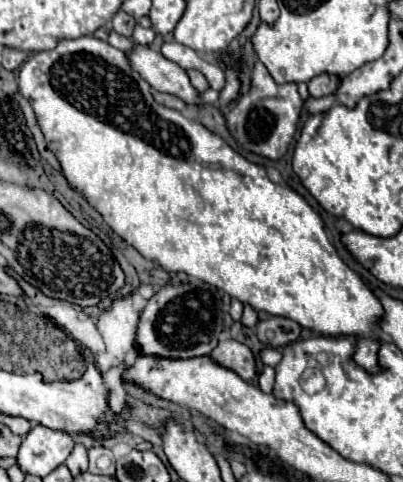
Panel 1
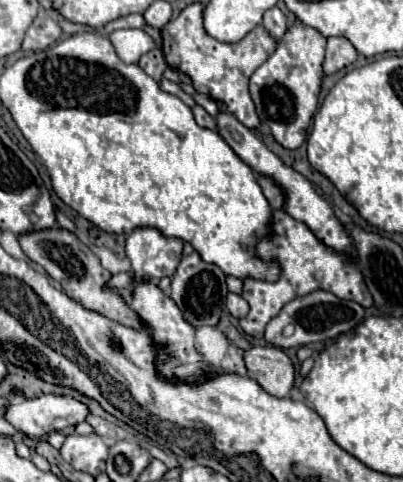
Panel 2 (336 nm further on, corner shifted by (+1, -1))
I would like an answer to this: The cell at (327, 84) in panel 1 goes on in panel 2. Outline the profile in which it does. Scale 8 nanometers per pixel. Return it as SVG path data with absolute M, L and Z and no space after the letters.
M342 36L328 38L326 60L324 60L324 74L334 74L336 70L342 70L348 64L356 62L356 58L358 58L358 52L350 44L348 38L342 38Z

